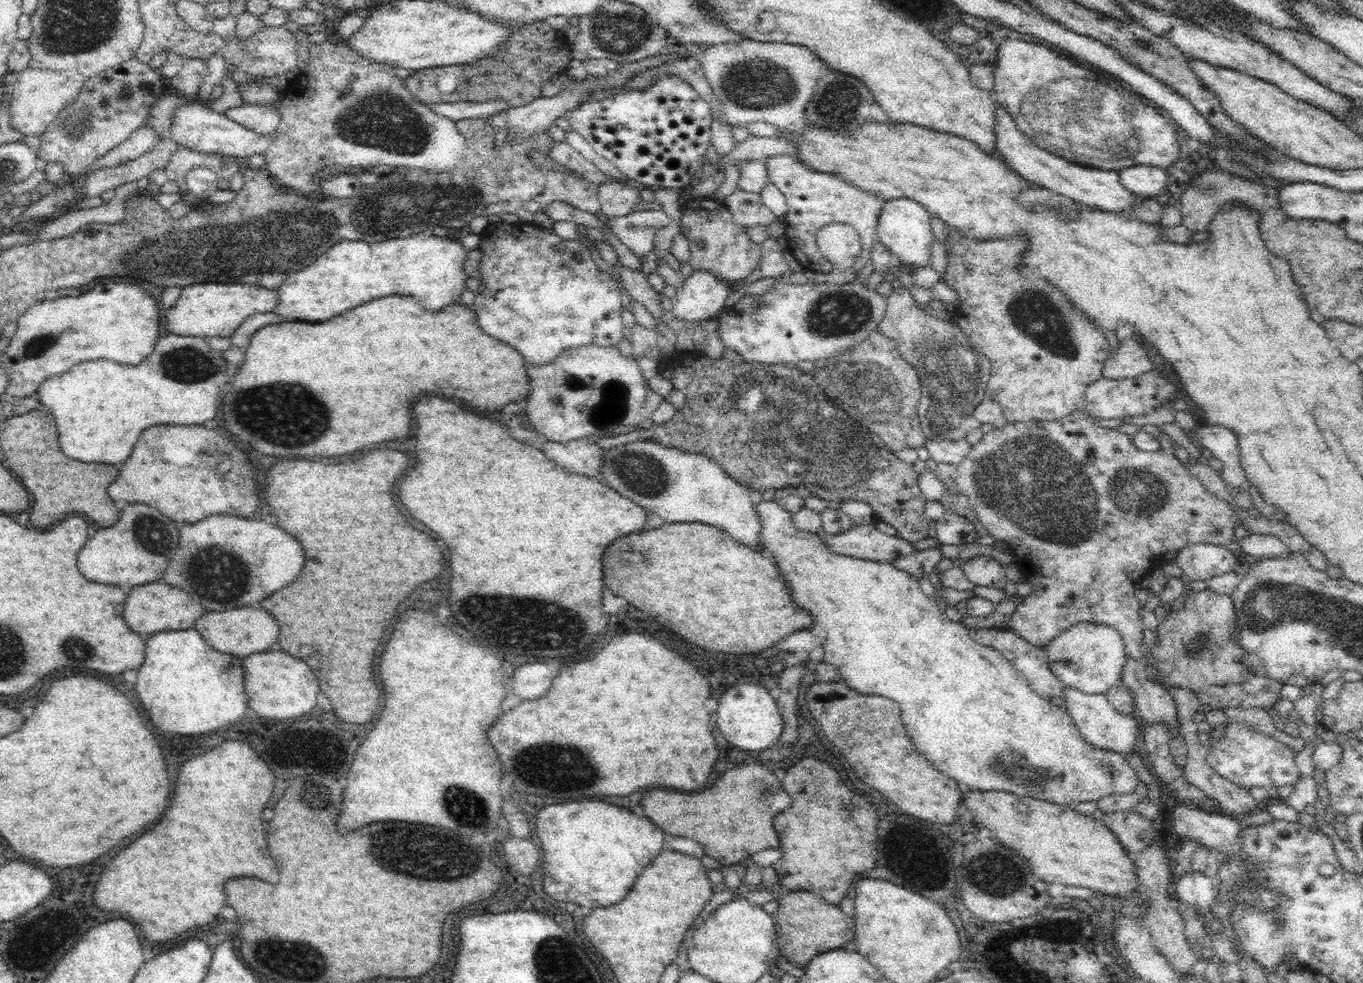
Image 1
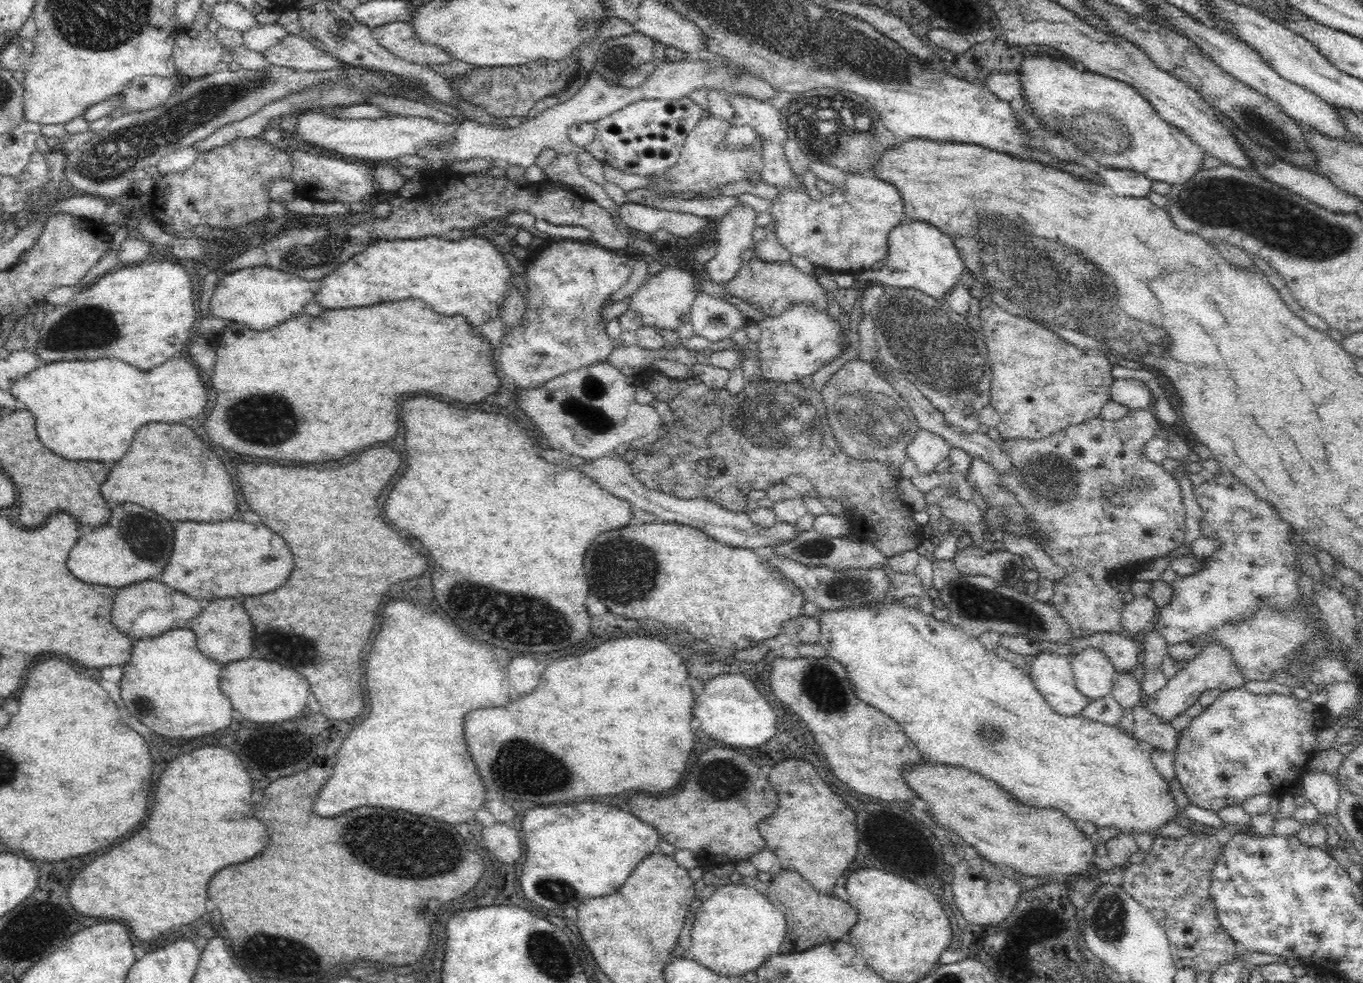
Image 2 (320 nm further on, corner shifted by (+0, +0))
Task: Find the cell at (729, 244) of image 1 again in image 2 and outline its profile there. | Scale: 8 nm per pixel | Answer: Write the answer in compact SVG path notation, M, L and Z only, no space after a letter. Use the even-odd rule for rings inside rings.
M755 256L752 260L742 263L738 276L725 287L732 297L750 307L760 309L765 318L778 316L796 304L810 304L816 311L829 310L830 290L824 289L815 276L804 273L790 261L765 262Z

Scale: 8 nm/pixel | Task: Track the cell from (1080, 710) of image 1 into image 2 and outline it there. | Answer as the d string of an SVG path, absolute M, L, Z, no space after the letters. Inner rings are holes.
M1040 652L1026 656L1028 676L1054 712L1078 715L1091 700L1076 689L1070 656Z

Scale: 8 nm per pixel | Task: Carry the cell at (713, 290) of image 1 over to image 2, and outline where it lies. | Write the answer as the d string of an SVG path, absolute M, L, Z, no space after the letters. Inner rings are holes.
M672 265L655 276L647 276L639 290L630 296L628 310L636 312L644 325L677 331L685 322L691 320L691 307L698 290L698 284L691 269L687 266Z

